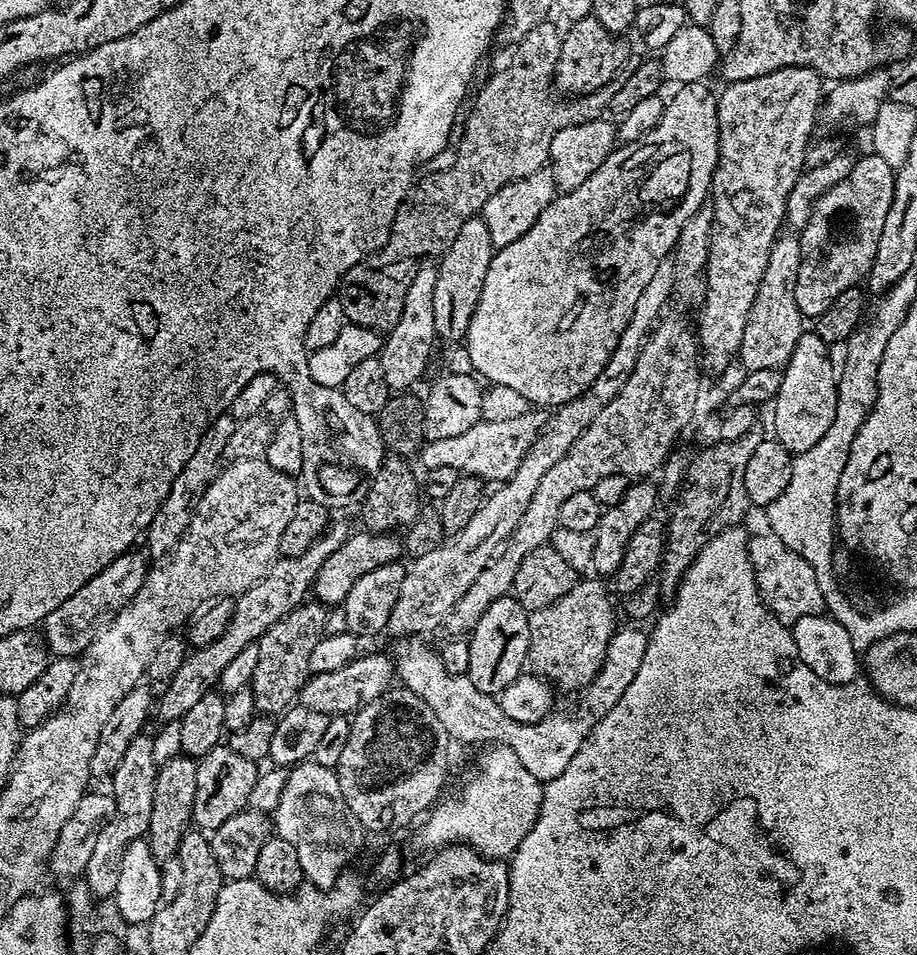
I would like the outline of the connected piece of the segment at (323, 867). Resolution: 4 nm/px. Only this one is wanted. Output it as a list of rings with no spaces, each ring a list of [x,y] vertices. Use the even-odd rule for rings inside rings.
[[[305,762],[297,764],[288,773],[288,781],[285,789],[282,790],[280,805],[274,813],[275,835],[286,838],[290,846],[294,846],[298,854],[298,862],[302,862],[305,881],[313,888],[329,889],[336,885],[337,880],[345,875],[348,863],[360,852],[360,847],[364,844],[366,833],[362,822],[354,818],[354,810],[346,806],[346,802],[340,796],[342,786],[338,782],[333,769],[322,766],[315,762]]]

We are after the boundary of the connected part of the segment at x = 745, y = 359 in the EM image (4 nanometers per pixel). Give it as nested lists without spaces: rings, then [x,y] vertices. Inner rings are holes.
[[[769,259],[754,298],[750,314],[746,318],[746,330],[742,334],[739,363],[745,364],[748,372],[754,370],[783,369],[791,358],[799,336],[806,328],[806,318],[800,313],[796,301],[796,264],[788,260]]]

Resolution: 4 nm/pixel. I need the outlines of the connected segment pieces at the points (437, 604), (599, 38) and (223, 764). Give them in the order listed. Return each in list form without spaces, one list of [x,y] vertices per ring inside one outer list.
[[[669,258],[660,263],[658,270],[654,270],[654,278],[650,278],[646,290],[642,290],[642,295],[638,298],[638,306],[634,308],[634,314],[630,316],[626,330],[618,338],[618,346],[614,348],[602,374],[598,374],[595,382],[588,387],[588,391],[583,392],[578,399],[571,400],[569,404],[559,405],[555,409],[556,414],[543,425],[542,433],[532,451],[524,456],[524,461],[520,463],[516,473],[507,482],[501,483],[497,487],[500,489],[461,526],[460,532],[454,536],[449,535],[444,543],[438,546],[438,550],[430,550],[430,554],[415,557],[411,561],[412,565],[410,563],[407,565],[399,590],[398,602],[394,604],[394,610],[391,611],[391,616],[388,619],[387,635],[392,635],[392,638],[420,638],[426,634],[423,632],[432,632],[435,628],[437,631],[443,625],[444,619],[454,610],[458,600],[466,594],[466,590],[470,590],[474,578],[478,578],[478,574],[482,574],[482,570],[486,570],[486,566],[496,559],[498,553],[511,538],[512,531],[520,525],[522,514],[526,510],[526,506],[530,506],[530,498],[534,498],[534,490],[538,490],[538,482],[542,482],[546,470],[550,470],[550,466],[554,466],[554,462],[558,462],[558,458],[562,458],[562,454],[566,454],[566,450],[570,450],[570,446],[574,446],[574,442],[590,426],[590,422],[594,422],[596,415],[603,410],[605,403],[613,400],[618,394],[618,390],[622,390],[622,386],[626,386],[630,374],[634,374],[634,366],[638,362],[638,354],[642,350],[644,341],[651,336],[652,329],[660,323],[662,319],[660,311],[667,306],[668,299],[670,301],[673,299],[675,287],[676,271],[674,270],[674,262]]]
[[[594,15],[573,21],[568,28],[561,37],[562,44],[556,63],[554,84],[559,91],[561,88],[562,91],[569,92],[572,96],[584,98],[589,93],[606,87],[611,80],[621,75],[620,67],[627,62],[628,51],[631,50],[632,44],[628,40],[629,37],[617,38],[606,30]]]
[[[221,746],[199,757],[196,773],[198,790],[194,790],[192,824],[199,831],[205,834],[214,833],[218,826],[222,826],[222,822],[226,822],[226,818],[234,818],[234,814],[243,812],[249,807],[248,799],[258,775],[257,761],[242,758],[242,754],[234,754],[232,748]]]

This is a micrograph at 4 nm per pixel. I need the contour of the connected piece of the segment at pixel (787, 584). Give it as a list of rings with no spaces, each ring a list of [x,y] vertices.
[[[763,530],[751,537],[748,541],[748,554],[752,558],[752,567],[761,577],[768,579],[768,592],[766,588],[766,603],[768,609],[779,618],[781,622],[791,626],[803,615],[818,615],[826,608],[826,601],[822,590],[818,586],[818,578],[806,562],[782,538],[775,536],[771,530]]]

